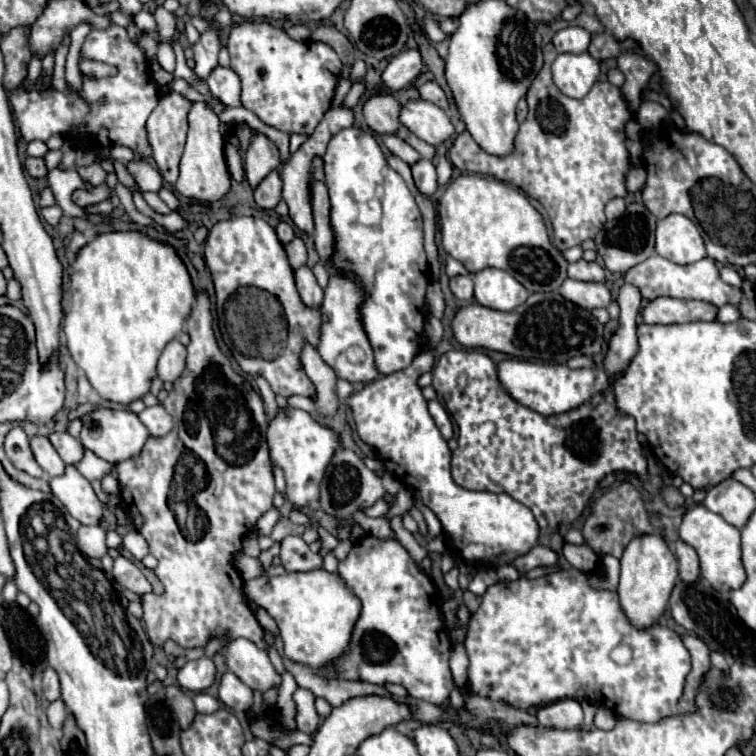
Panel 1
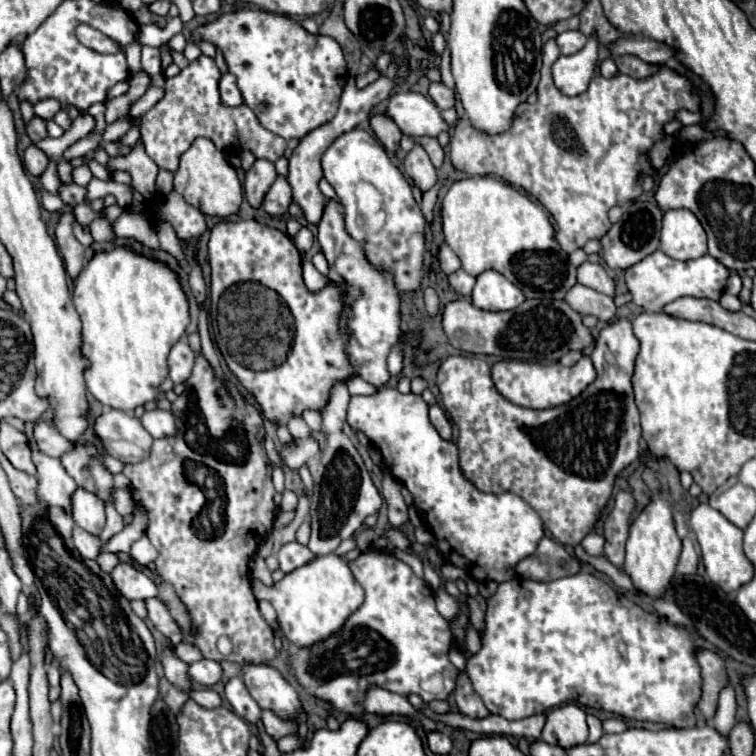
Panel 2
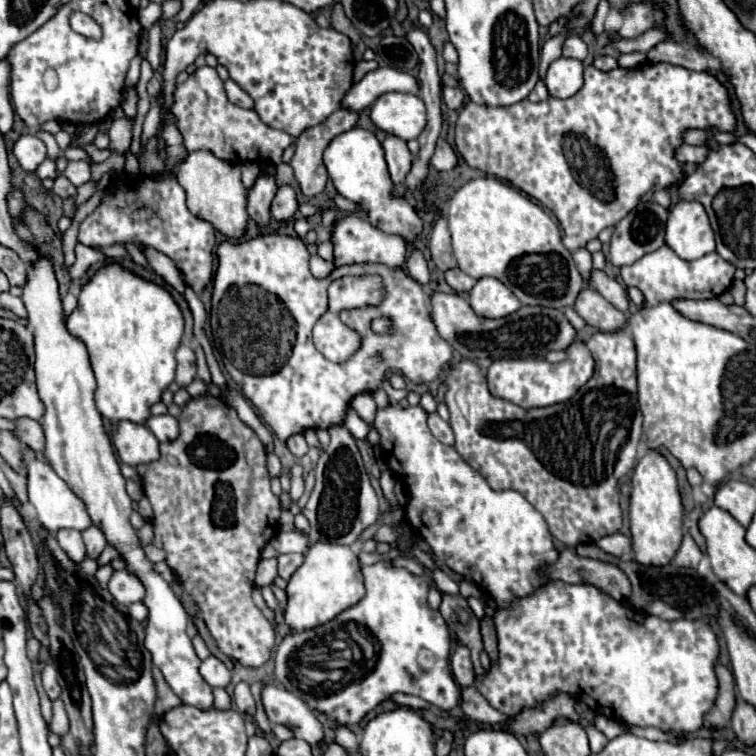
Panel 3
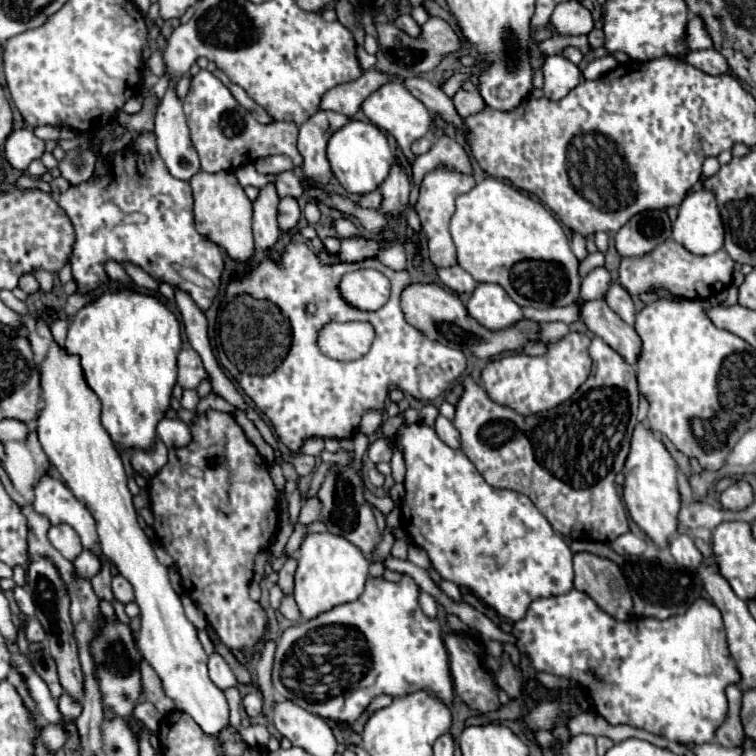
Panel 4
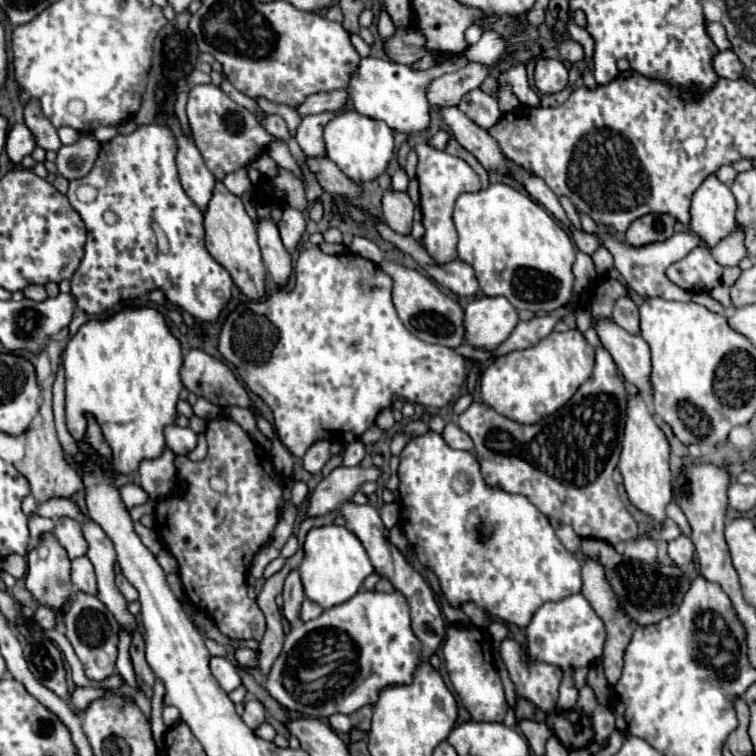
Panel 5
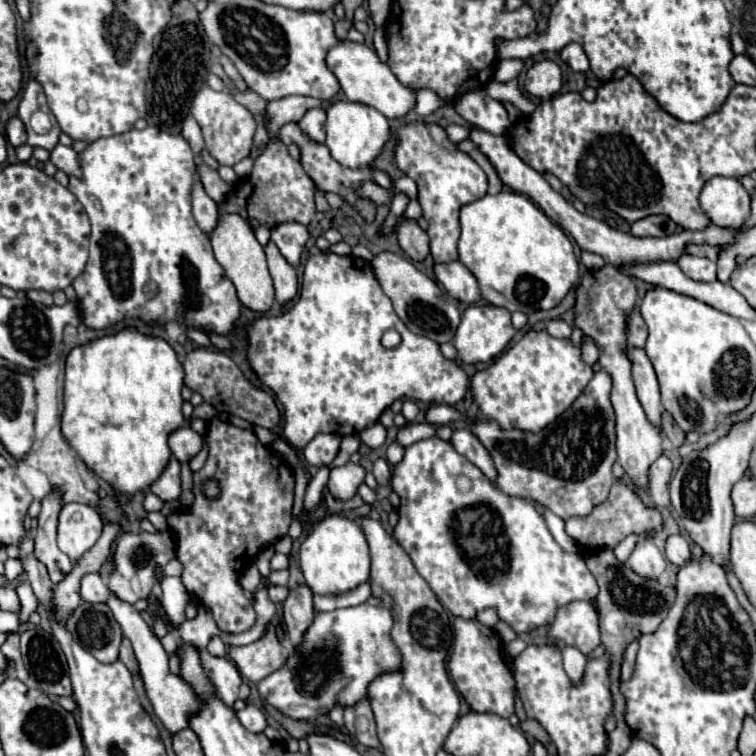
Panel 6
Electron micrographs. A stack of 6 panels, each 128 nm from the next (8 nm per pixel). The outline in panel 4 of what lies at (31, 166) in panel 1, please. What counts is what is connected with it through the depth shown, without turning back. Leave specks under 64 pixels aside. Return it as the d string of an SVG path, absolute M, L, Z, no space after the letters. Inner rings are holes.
M20 128L14 130L6 144L4 144L4 156L8 164L16 170L26 170L28 164L44 154L44 140L36 138L32 128Z

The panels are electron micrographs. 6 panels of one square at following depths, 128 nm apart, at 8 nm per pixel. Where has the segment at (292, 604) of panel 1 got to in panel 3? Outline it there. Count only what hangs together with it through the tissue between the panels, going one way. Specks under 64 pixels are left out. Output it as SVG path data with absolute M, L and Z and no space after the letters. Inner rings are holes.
M320 540L316 544L310 544L308 552L304 554L302 566L288 580L286 594L288 594L288 606L284 618L294 632L316 628L332 620L342 610L354 606L364 598L364 578L360 572L360 562L356 552L350 546L328 544Z

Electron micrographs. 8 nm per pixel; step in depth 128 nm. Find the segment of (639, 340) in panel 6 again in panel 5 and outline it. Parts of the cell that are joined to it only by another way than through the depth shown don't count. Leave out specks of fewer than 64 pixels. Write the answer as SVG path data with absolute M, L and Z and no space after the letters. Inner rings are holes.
M620 298L614 306L614 314L612 320L624 328L630 334L640 334L640 316L638 316L638 308L630 298Z

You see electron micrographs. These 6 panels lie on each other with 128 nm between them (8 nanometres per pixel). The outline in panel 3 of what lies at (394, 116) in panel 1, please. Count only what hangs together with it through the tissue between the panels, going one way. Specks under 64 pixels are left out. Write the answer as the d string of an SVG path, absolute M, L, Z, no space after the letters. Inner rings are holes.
M386 136L382 146L386 152L386 162L390 168L392 182L402 184L406 180L406 174L410 172L410 166L412 166L412 154L410 154L406 142L396 136Z

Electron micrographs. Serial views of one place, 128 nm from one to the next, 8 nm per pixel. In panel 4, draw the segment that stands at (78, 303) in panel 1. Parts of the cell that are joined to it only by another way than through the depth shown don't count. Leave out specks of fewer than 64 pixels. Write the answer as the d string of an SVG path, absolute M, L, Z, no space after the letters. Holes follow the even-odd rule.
M130 290L104 292L74 316L66 336L66 352L80 358L86 384L102 402L102 426L116 446L126 450L154 448L156 424L170 408L180 348L176 316L152 296Z

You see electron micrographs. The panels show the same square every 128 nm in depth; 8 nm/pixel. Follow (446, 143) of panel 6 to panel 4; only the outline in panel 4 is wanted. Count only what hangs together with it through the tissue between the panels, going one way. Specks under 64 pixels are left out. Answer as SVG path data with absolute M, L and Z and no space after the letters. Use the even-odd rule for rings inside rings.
M438 166L432 172L428 172L420 184L420 196L416 202L416 212L420 216L422 222L422 232L428 240L428 252L430 252L430 260L434 266L444 268L444 266L454 266L456 264L456 250L454 250L454 242L448 230L450 224L450 216L454 214L454 200L462 194L468 192L476 186L474 176L470 174L462 174L456 170L450 170L446 166Z

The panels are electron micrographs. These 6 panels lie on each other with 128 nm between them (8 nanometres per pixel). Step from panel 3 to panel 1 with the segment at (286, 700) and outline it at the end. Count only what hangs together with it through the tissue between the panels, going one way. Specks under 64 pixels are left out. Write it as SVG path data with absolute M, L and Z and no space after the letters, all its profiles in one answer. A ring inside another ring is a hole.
M236 638L222 650L222 654L228 662L228 670L252 690L266 692L270 688L280 688L282 676L274 670L268 654L256 648L250 640Z

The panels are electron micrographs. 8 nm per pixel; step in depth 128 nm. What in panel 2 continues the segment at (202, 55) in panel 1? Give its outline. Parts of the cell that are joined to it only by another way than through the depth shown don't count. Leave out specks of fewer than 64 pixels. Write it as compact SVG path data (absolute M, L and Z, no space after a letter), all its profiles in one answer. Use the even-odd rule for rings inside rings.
M200 56L176 78L166 80L164 98L142 116L142 140L146 152L160 168L176 172L180 156L200 136L210 138L216 144L216 148L220 148L226 154L240 154L242 150L250 150L256 158L266 158L270 162L276 162L284 154L286 140L266 130L246 104L238 108L222 104L218 82L220 70L208 56Z

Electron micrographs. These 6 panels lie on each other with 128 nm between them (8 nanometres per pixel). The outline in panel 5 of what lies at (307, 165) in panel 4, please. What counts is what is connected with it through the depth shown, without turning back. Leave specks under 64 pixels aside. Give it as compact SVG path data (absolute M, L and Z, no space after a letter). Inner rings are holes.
M322 112L322 114L302 118L302 122L296 130L296 140L298 140L298 144L300 144L300 148L304 150L306 156L310 156L310 158L326 156L322 130L332 118L334 118L332 112Z

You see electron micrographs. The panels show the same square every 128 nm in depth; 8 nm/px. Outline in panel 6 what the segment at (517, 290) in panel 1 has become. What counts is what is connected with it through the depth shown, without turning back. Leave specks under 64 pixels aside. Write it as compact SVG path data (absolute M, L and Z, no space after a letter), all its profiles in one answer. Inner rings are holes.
M468 306L462 314L462 322L456 330L456 336L452 338L452 344L458 352L458 362L462 364L476 364L476 362L490 362L494 360L506 344L514 336L514 326L510 322L510 312L506 308L498 306Z

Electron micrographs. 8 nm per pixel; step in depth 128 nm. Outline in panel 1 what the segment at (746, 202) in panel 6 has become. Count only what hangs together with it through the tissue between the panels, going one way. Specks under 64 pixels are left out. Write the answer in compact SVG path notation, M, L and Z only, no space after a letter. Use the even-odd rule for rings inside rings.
M670 214L658 220L656 252L676 264L692 264L706 256L702 236L684 214Z

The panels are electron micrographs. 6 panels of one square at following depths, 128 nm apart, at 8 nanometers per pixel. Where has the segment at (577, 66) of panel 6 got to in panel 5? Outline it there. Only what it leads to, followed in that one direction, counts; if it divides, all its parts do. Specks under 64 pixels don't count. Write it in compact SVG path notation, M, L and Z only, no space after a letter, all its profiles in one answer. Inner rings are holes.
M572 38L568 40L562 40L560 46L558 46L558 52L564 60L570 60L570 62L580 62L584 58L584 48L580 42L574 42Z

